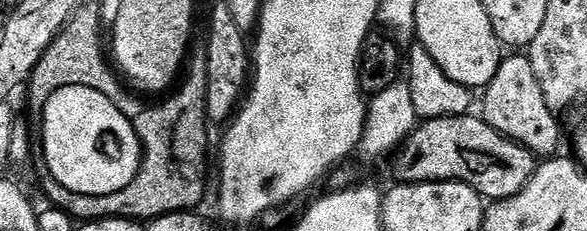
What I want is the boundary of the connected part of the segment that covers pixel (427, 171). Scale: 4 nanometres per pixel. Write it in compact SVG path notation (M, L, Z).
M478 115L422 121L410 134L397 157L398 166L394 173L399 182L407 185L419 185L429 181L468 183L468 187L475 189L490 203L512 199L512 195L524 191L536 168L534 154L528 152L520 143L500 135L500 131L493 129Z

